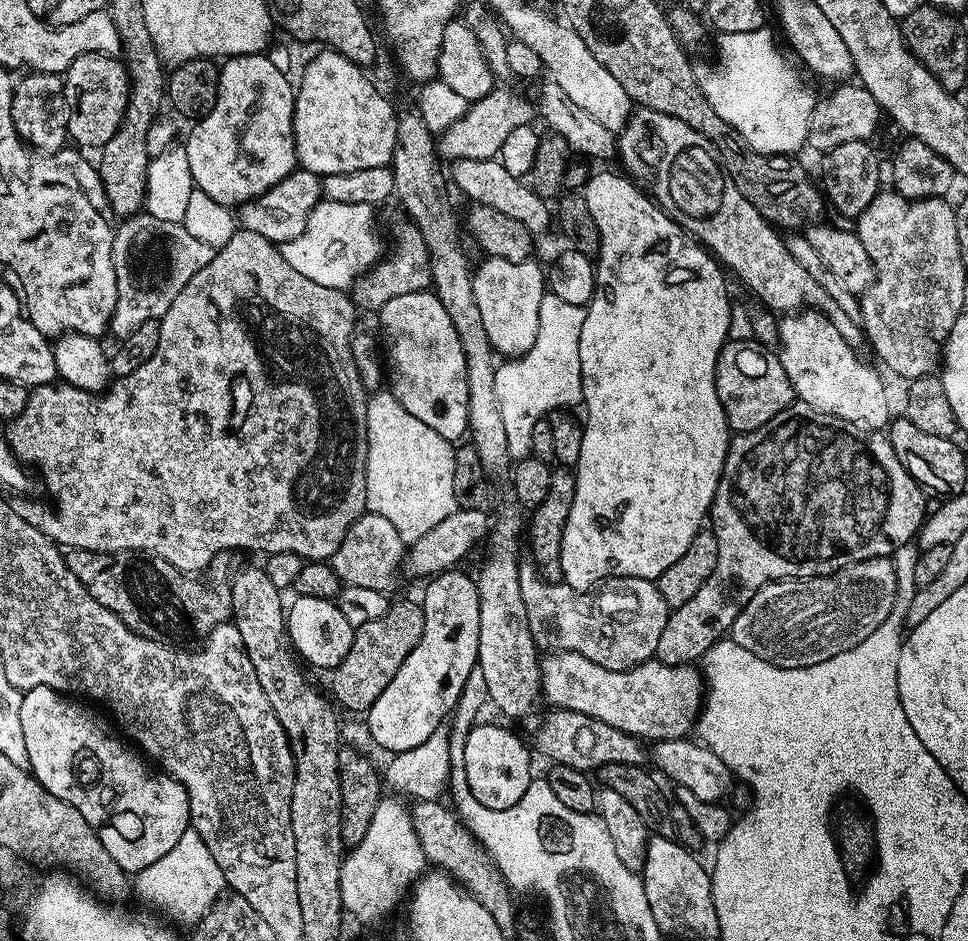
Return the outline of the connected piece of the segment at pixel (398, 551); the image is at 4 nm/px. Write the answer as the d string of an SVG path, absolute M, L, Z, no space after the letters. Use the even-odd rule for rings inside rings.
M365 511L350 526L346 538L342 538L342 546L332 556L332 569L338 574L341 585L366 586L369 590L387 593L388 587L395 582L395 572L401 571L406 560L404 539L394 530L394 525L378 514Z

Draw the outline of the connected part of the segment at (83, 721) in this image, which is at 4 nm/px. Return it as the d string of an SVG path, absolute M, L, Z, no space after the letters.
M34 686L24 692L20 713L28 755L27 767L36 777L36 781L46 786L50 794L54 794L54 798L70 802L70 806L74 806L74 810L78 810L78 814L86 818L88 825L100 833L102 846L106 846L110 858L114 858L114 862L118 862L124 872L135 874L150 866L150 862L158 862L162 854L170 854L178 838L189 831L188 792L167 772L153 767L115 731L112 733L108 729L109 721L104 721L87 706L89 707L87 703L71 695L56 692L50 686Z

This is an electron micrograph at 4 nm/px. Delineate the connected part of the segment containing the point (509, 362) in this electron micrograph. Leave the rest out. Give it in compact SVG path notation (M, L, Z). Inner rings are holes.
M545 291L542 306L538 306L538 338L534 338L534 346L530 346L526 354L505 359L497 367L494 374L494 390L498 393L498 407L502 410L506 448L510 450L513 461L529 459L534 422L547 417L550 412L568 410L573 407L571 404L579 405L583 401L584 391L578 358L578 338L582 334L582 322L586 322L585 306L562 302L562 298L558 298L553 292Z

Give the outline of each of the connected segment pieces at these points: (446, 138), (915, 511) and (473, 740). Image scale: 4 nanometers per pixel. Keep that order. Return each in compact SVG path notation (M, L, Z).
M493 87L492 93L480 100L469 103L468 110L454 126L439 133L438 151L445 161L482 158L491 160L499 157L502 144L518 126L531 125L534 120L534 104L520 92L508 88Z
M794 402L786 410L782 410L782 414L770 418L770 422L766 422L766 426L758 426L758 430L753 432L733 435L728 445L726 462L720 475L718 490L714 494L710 513L710 524L718 538L718 566L714 566L714 574L710 574L710 578L704 583L702 590L698 590L698 594L694 594L694 598L690 598L690 602L686 602L686 606L669 611L666 626L661 628L658 634L655 659L670 666L695 665L697 662L703 661L708 651L731 629L748 599L764 584L772 584L776 580L802 580L809 576L828 576L831 572L850 566L854 562L862 562L879 556L891 557L897 548L913 543L917 539L920 528L926 519L924 496L926 497L925 489L916 483L916 479L905 470L902 462L898 462L898 454L894 454L887 435L876 430L865 430L848 424L845 420L827 416L799 402Z
M477 723L464 737L462 751L468 789L478 802L482 802L482 806L490 810L506 810L514 806L532 785L533 753L530 748L528 753L527 746L510 729L503 728L500 724Z

